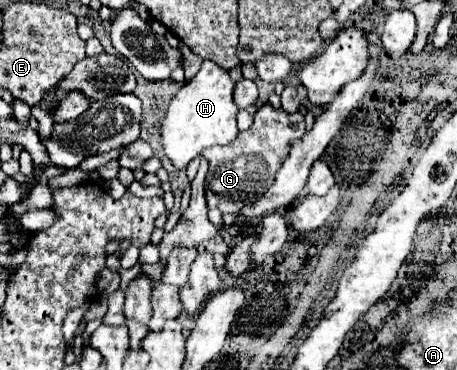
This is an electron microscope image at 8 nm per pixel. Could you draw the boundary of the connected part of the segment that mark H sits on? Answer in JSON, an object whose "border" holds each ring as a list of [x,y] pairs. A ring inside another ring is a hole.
{"border":[[[204,61],[202,69],[192,81],[186,81],[176,97],[170,101],[166,117],[162,121],[162,149],[176,169],[184,169],[204,147],[226,145],[238,135],[236,115],[238,105],[234,103],[234,81],[230,73],[214,61]]]}

